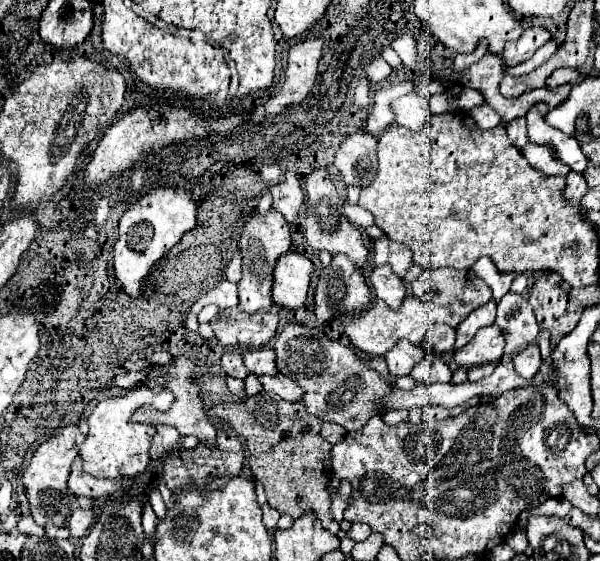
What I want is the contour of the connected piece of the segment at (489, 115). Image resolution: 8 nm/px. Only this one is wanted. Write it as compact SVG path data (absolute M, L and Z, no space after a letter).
M480 104L480 106L472 108L472 110L468 112L468 116L472 116L474 122L476 122L482 130L490 130L490 128L496 128L496 126L502 124L502 116L500 116L496 110L492 110L488 104Z

